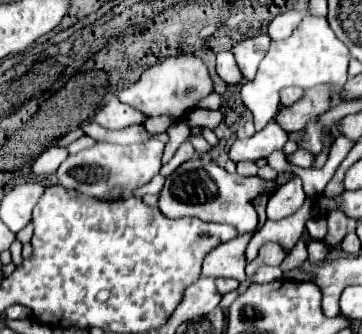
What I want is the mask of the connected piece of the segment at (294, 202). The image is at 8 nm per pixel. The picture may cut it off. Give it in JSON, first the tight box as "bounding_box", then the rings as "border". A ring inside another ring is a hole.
{"bounding_box":[267,177,305,219],"border":[[[299,177],[289,179],[285,185],[281,185],[275,193],[271,193],[267,203],[267,217],[269,219],[283,219],[295,213],[305,201],[305,191]]]}

